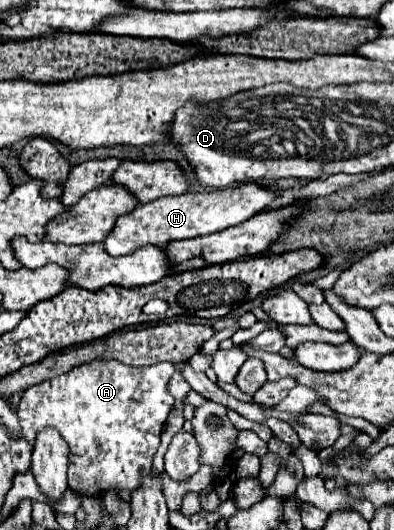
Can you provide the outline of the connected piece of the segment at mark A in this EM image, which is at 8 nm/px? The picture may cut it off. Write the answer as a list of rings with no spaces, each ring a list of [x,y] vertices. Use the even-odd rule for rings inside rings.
[[[90,361],[78,365],[66,375],[42,381],[22,393],[16,413],[24,439],[34,445],[40,429],[56,429],[70,445],[68,485],[80,495],[108,489],[134,491],[152,471],[162,427],[174,407],[168,391],[172,375],[174,365],[170,363],[130,367],[120,361]]]

